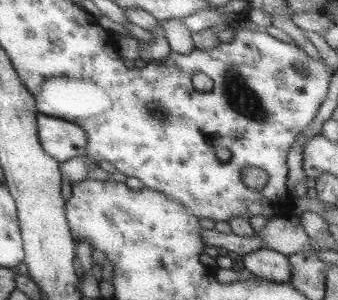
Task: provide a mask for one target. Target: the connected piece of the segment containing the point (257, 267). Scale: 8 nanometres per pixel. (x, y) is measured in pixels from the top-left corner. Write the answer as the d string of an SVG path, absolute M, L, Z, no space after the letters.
M262 247L243 255L242 258L245 269L255 278L276 283L291 280L291 266L288 258L275 250Z

